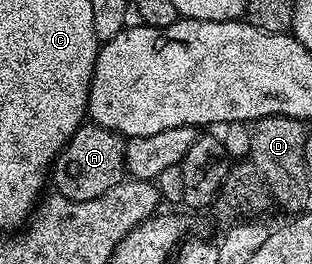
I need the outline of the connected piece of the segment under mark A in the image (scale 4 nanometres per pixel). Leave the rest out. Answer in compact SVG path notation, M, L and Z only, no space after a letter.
M83 125L69 139L69 146L65 149L63 157L55 163L55 175L57 171L57 187L60 198L69 199L73 203L79 201L91 201L115 184L126 178L125 146L126 140L117 131L110 127L98 127L96 125Z

